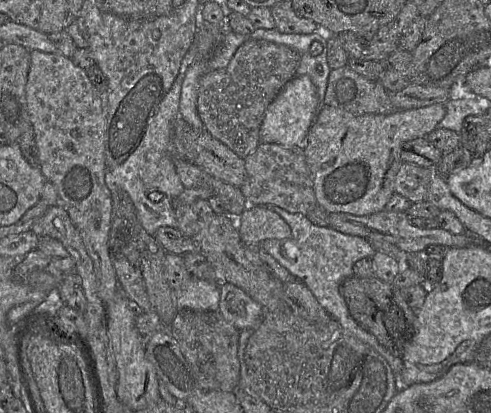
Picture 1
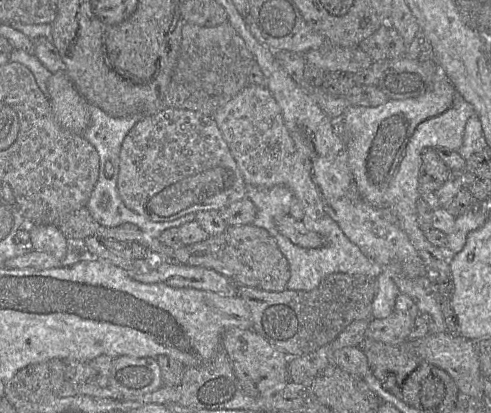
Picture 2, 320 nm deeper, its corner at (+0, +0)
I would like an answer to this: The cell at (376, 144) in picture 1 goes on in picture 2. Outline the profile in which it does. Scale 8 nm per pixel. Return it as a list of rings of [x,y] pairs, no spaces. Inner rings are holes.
[[[440,73],[431,89],[422,96],[389,99],[376,107],[350,106],[337,121],[341,124],[341,132],[346,135],[348,162],[359,193],[372,206],[393,213],[431,273],[450,276],[449,261],[453,254],[448,248],[432,245],[425,235],[426,230],[418,222],[421,155],[429,147],[458,151],[463,143],[466,122],[474,114],[474,107]]]

